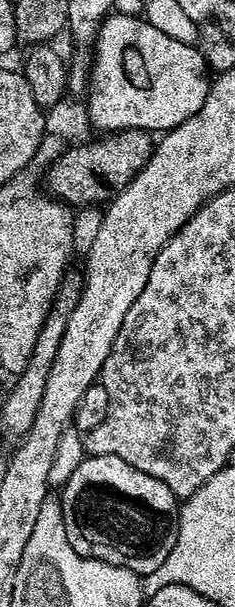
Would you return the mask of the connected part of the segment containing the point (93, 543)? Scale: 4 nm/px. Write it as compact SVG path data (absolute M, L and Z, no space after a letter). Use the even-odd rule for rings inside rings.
M87 455L80 466L76 466L72 478L62 485L60 499L64 534L68 534L68 546L72 546L76 554L127 568L141 578L160 570L160 566L164 566L164 558L168 558L168 554L172 554L172 546L176 546L179 497L174 496L160 478L152 478L152 474L136 470L136 466L128 466L124 458Z

